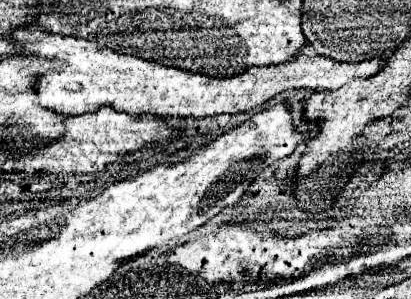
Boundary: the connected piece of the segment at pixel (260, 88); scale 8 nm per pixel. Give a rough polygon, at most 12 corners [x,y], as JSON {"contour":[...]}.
{"contour":[[18,29],[40,105],[132,117],[242,113],[288,89],[336,91],[388,59],[300,55],[214,79],[92,41]]}

